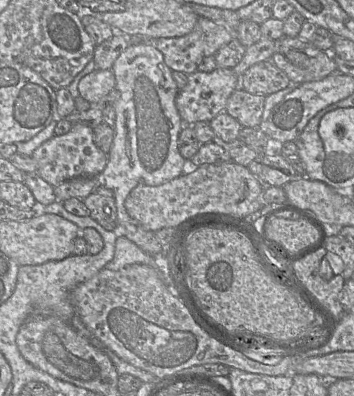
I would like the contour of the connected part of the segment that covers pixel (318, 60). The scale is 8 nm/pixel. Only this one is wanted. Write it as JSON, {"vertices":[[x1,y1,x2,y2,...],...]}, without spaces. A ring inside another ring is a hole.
{"vertices":[[313,52,305,66,295,66,284,54,274,53,270,59,276,67,289,77,292,85,319,81,337,72,337,65,332,52]]}

